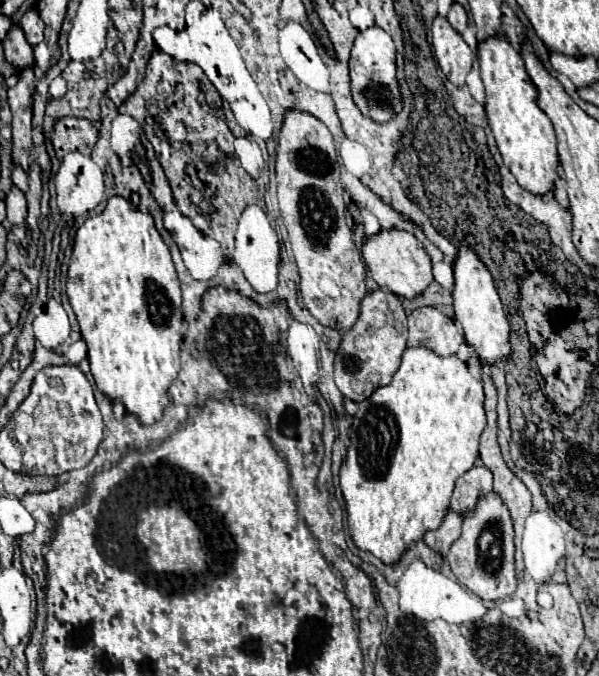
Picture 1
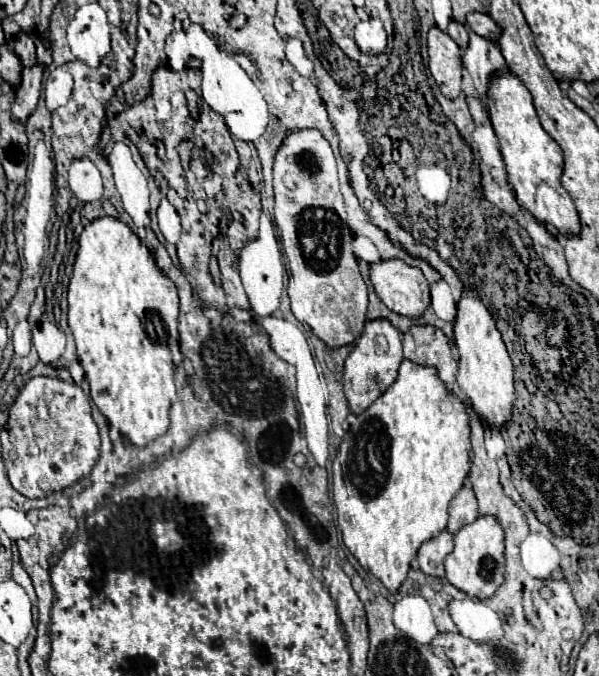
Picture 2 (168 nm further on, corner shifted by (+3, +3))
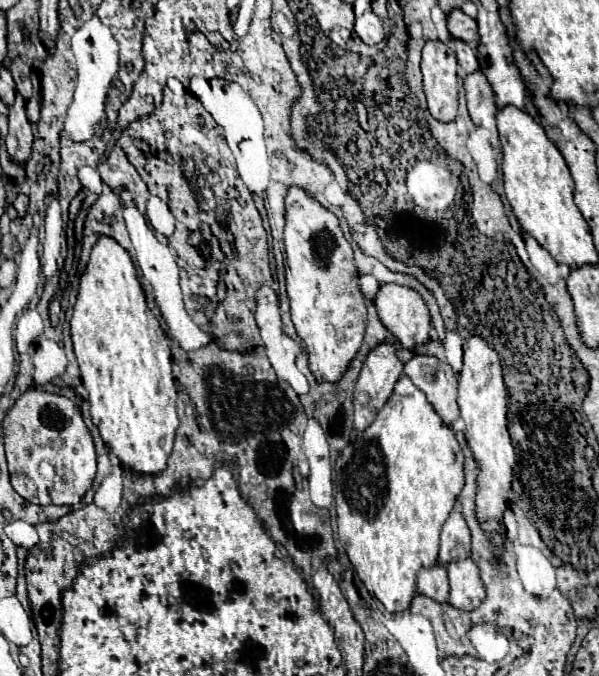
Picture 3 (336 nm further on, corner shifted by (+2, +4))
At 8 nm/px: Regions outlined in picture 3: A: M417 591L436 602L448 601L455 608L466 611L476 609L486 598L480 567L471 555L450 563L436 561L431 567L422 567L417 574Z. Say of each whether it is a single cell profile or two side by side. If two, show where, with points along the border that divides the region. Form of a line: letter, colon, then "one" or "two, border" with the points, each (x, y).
A: two, border (447, 563), (449, 588), (447, 600)

